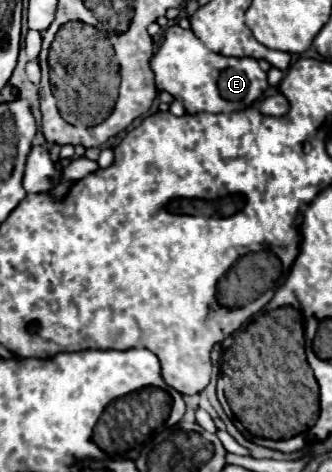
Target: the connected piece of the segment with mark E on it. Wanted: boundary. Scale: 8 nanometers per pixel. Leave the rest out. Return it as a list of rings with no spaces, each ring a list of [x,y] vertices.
[[[171,25],[165,31],[161,49],[151,59],[155,71],[155,85],[159,91],[171,93],[185,105],[187,113],[231,113],[253,105],[269,87],[267,73],[251,57],[223,57],[207,49],[195,33]]]

